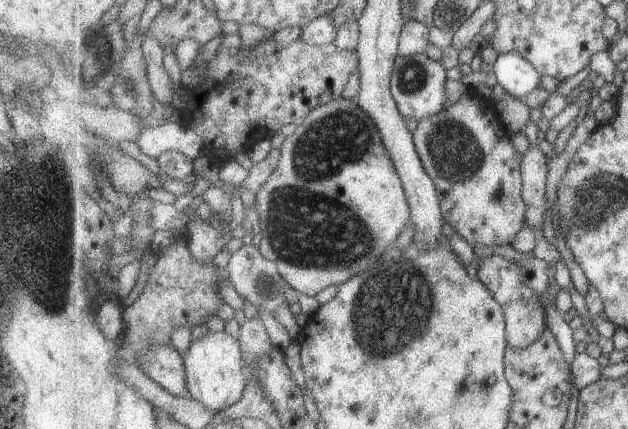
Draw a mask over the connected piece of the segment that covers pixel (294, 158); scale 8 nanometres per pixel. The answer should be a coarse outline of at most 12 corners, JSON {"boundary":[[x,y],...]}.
{"boundary":[[342,97],[285,138],[255,240],[313,297],[411,222],[376,122]]}

